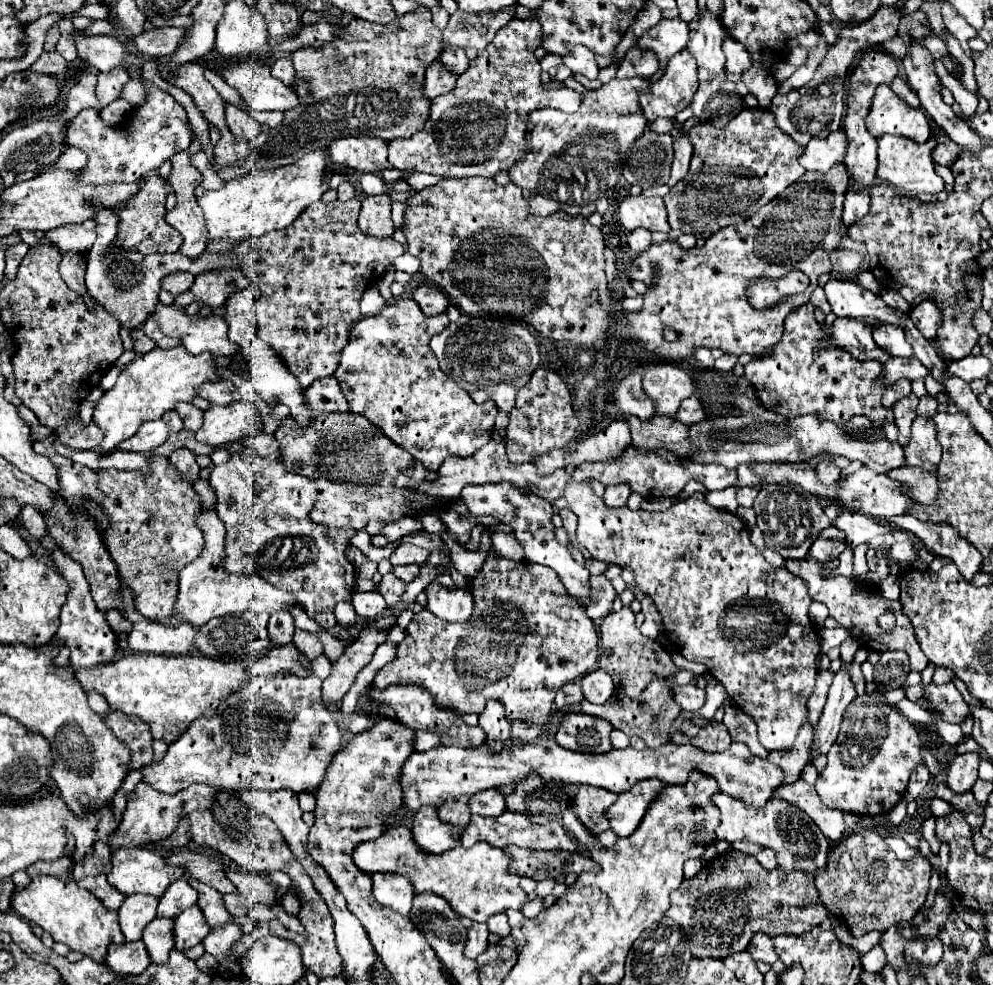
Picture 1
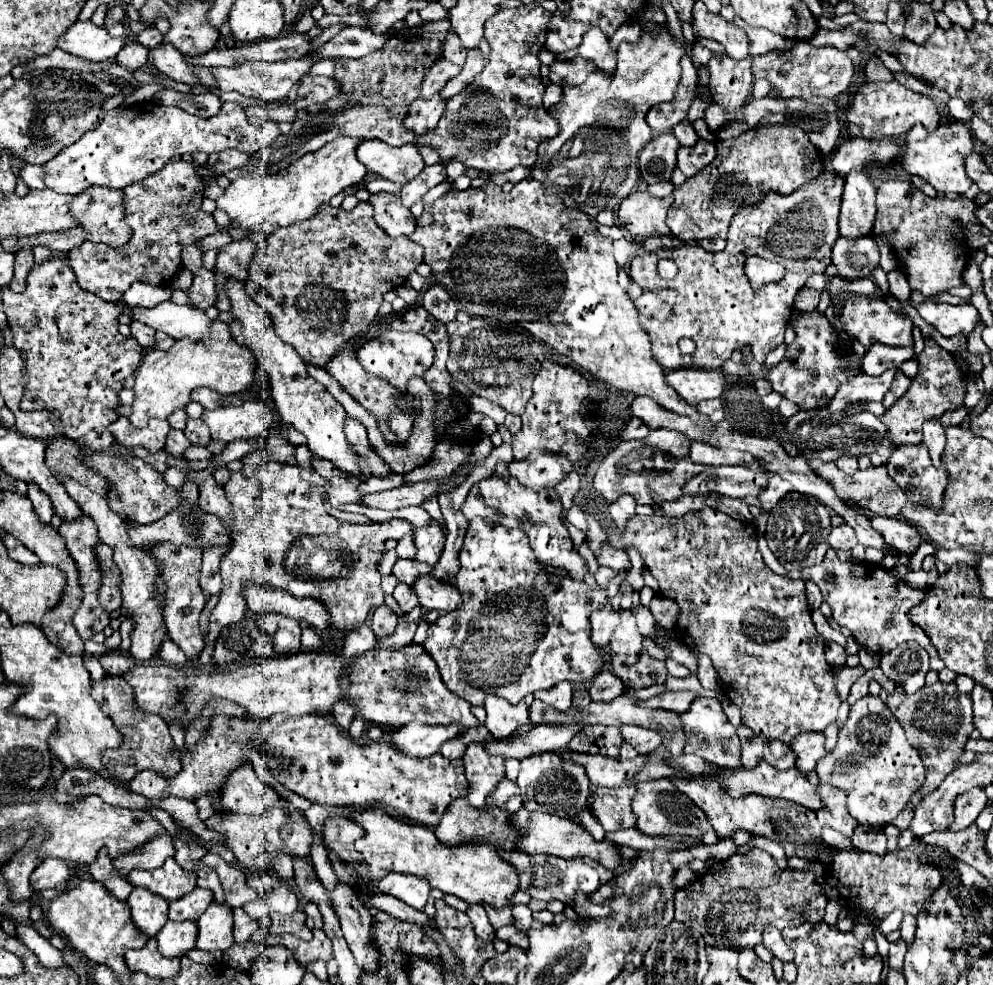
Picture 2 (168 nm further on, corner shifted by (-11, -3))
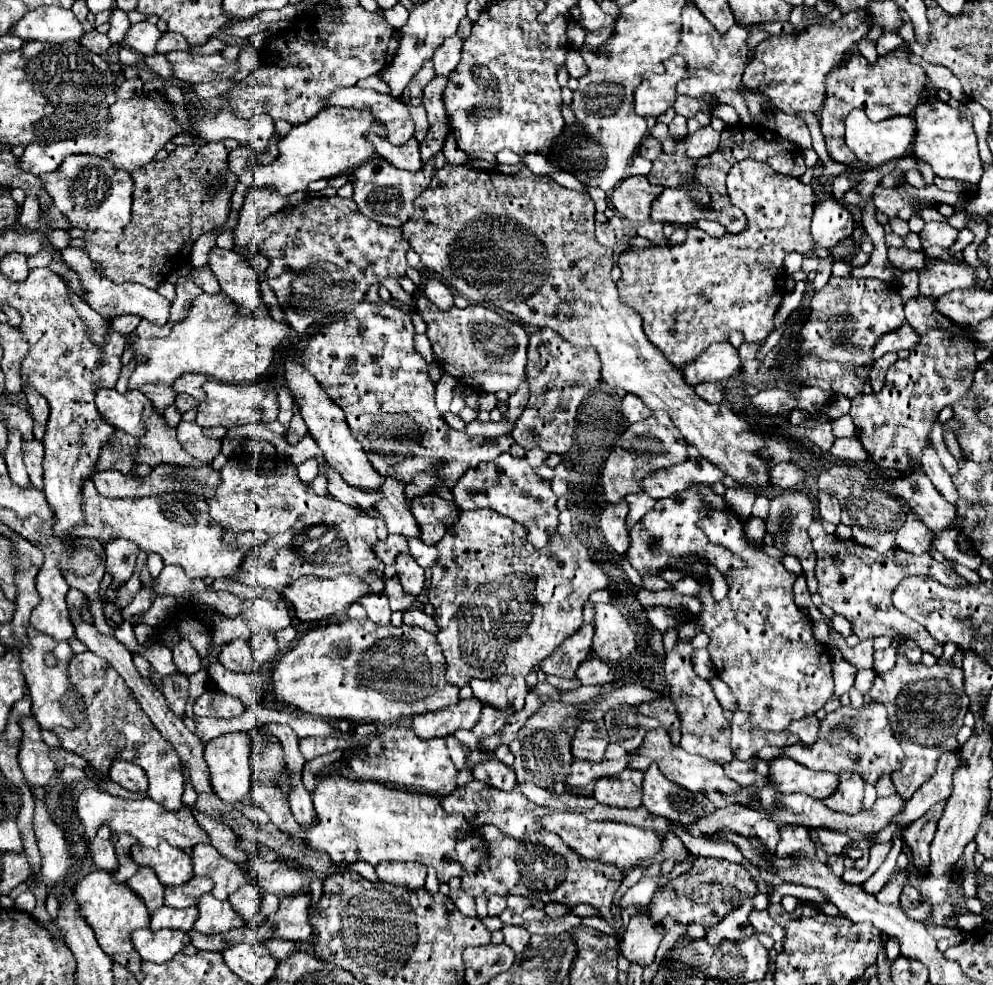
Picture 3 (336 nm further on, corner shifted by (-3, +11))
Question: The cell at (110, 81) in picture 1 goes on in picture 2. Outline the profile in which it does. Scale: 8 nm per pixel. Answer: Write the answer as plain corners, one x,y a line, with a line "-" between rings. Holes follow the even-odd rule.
128,41
120,55
116,57
116,63
120,63
122,67
128,67
130,71
136,71
140,67
144,67
148,61
148,49
136,41

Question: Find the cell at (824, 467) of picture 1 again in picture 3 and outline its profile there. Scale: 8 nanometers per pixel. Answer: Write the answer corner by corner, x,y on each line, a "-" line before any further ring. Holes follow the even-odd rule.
836,439
830,453
844,463
860,463
866,459
866,457
862,457
860,443
852,441
852,439

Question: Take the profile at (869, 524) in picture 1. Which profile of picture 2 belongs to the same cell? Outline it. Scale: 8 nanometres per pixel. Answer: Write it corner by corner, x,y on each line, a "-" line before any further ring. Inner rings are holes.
872,517
872,527
882,533
886,543
894,545
906,555
914,555
922,543
922,535
912,523
900,521
896,517

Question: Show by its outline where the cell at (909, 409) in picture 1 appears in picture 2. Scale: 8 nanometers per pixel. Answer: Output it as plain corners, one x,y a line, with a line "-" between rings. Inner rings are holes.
926,337
924,341
926,341
924,351
916,355
918,375
912,379
912,385
908,387
908,391
880,417
880,421
886,425
888,441
892,447
922,443
922,423
926,419
940,419
942,413
964,405
966,383
970,379
970,373
964,371
956,363
956,357
948,353
946,349
942,349
934,339

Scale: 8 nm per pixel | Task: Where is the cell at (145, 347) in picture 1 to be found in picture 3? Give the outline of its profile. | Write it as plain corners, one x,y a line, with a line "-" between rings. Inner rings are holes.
122,315
122,317
116,317
112,321
112,329
122,333
122,335
130,335
136,331
140,321
142,321
142,317
138,317
138,315

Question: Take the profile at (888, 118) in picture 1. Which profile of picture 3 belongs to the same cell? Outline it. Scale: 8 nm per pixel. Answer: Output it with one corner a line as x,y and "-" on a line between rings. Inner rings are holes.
896,49
894,53
878,59
874,65
868,63
860,53
850,55
840,69
830,71
826,79
826,99
820,113
822,133
826,137
828,153
834,161
854,165
856,157
844,145
844,119
852,109
864,109
872,121
882,121
896,115
912,115
912,109
920,103
920,97
926,89
924,69
912,65
908,53
904,49

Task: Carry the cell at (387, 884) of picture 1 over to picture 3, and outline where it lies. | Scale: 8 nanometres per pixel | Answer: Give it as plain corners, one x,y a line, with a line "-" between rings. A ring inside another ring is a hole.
384,861
376,867
376,875
384,883
408,885
408,889
420,889
426,879
426,867
420,863

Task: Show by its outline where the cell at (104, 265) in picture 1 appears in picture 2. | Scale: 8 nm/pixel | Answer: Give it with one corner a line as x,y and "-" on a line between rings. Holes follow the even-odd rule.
88,187
80,195
74,195
74,199
70,201
70,215
74,215
74,219
80,221
86,241
106,243
110,247
117,248
131,239
132,230
126,222
122,197
124,191
108,187

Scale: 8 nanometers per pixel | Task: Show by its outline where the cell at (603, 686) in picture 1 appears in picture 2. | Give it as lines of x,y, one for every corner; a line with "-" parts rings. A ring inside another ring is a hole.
610,671
598,673
588,687
588,693
594,701
610,701
610,699
618,697
622,691
624,691
624,683

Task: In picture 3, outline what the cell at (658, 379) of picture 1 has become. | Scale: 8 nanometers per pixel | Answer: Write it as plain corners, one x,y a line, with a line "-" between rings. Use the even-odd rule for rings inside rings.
714,343
696,361
684,365
682,377
688,381
688,385
694,387
698,383
724,381
732,377
738,367
738,351
730,343

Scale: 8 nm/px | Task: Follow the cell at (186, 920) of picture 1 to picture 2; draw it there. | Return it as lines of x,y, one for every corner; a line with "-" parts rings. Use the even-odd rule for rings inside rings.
210,903
204,915
198,919
196,947
202,951
226,951
236,941
232,935
232,909
228,905

